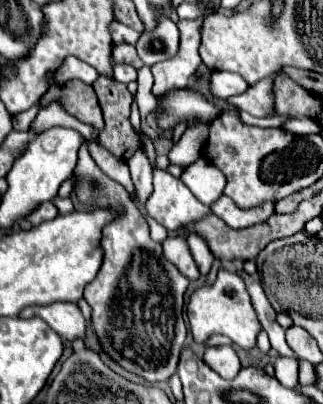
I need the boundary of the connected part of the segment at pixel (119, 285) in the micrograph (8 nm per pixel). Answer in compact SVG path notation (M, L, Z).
M86 140L78 150L74 176L74 192L80 204L116 212L114 220L102 230L102 266L84 290L84 298L92 306L92 326L106 354L122 368L138 374L150 384L166 382L176 372L178 356L186 340L182 296L188 288L188 278L166 262L162 246L150 240L146 218L136 210L126 188L100 170L88 152Z

